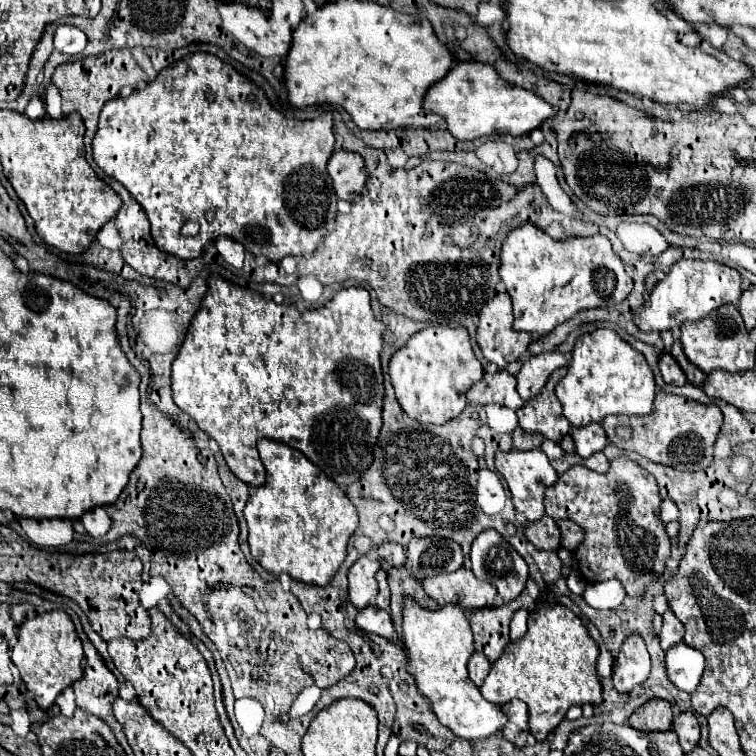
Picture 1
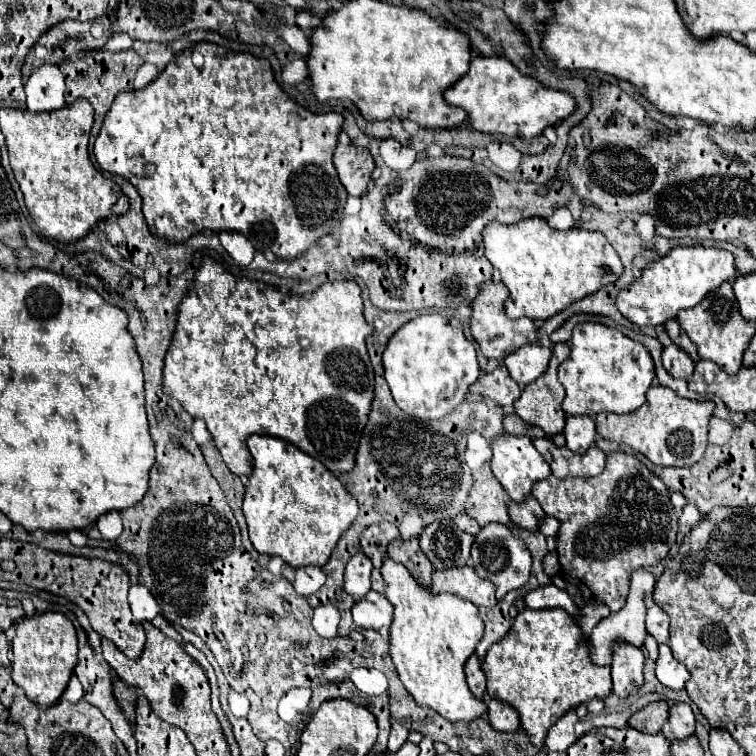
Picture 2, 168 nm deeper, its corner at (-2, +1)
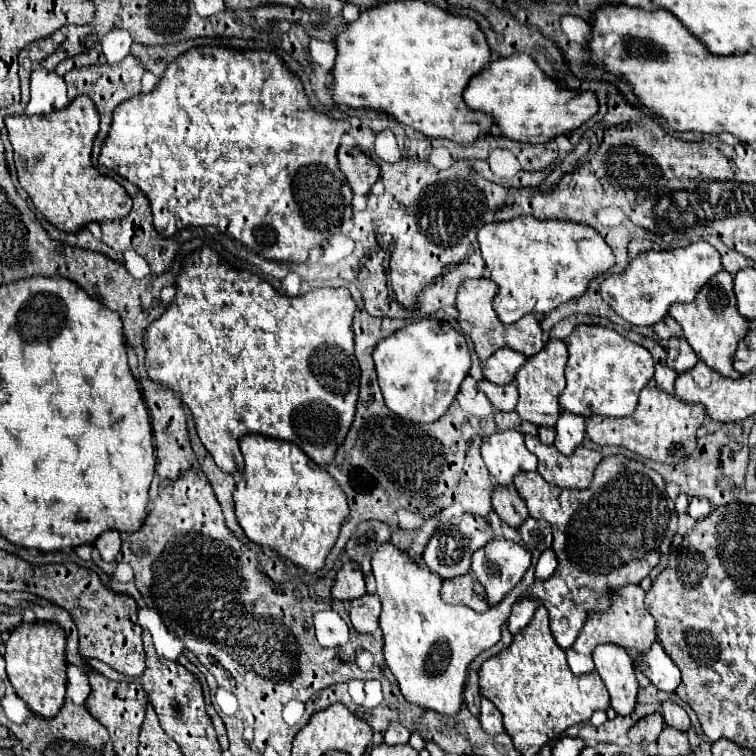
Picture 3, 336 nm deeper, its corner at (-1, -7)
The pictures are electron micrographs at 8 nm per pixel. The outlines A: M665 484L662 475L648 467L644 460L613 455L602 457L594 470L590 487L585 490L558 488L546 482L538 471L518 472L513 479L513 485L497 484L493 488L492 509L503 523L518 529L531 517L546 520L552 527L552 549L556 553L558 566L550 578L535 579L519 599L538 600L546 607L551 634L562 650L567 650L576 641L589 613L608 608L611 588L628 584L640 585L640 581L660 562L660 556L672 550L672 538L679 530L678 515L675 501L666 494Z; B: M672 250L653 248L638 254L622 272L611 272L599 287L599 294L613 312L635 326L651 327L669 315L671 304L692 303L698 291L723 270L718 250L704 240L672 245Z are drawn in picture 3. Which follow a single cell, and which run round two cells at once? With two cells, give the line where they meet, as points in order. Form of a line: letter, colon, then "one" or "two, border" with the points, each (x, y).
A: two, border (513, 484), (525, 503), (529, 516)
B: one

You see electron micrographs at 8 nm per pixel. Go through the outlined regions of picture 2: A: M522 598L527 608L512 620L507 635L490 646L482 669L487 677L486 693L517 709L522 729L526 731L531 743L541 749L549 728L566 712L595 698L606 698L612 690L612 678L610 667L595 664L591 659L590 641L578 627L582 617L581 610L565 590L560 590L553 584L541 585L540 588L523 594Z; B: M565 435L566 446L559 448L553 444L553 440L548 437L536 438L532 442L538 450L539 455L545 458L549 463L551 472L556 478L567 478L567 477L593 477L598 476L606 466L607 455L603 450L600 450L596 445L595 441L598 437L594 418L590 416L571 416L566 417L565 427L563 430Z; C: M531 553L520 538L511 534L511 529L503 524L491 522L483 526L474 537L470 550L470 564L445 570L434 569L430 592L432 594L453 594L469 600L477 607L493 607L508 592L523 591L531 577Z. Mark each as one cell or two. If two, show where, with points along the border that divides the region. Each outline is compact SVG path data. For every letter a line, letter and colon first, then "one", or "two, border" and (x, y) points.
A: two, border (527, 607), (560, 607), (578, 622)
B: two, border (595, 446), (592, 445), (583, 453), (577, 453), (566, 447)
C: two, border (470, 563), (473, 570), (481, 578), (487, 579), (493, 585), (497, 600)

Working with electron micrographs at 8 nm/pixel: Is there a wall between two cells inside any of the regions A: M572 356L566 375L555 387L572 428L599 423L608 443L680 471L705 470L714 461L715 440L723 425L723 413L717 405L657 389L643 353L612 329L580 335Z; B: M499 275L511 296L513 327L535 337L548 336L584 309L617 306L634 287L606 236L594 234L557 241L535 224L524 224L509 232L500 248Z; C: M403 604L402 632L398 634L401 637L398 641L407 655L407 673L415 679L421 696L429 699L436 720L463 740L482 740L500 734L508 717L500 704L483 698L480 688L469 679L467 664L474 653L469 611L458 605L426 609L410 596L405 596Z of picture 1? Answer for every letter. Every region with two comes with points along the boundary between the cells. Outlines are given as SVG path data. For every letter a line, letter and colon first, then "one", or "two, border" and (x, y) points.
A: two, border (657, 389), (653, 397), (652, 410), (647, 414), (611, 414), (606, 415), (600, 423)
B: one
C: one

